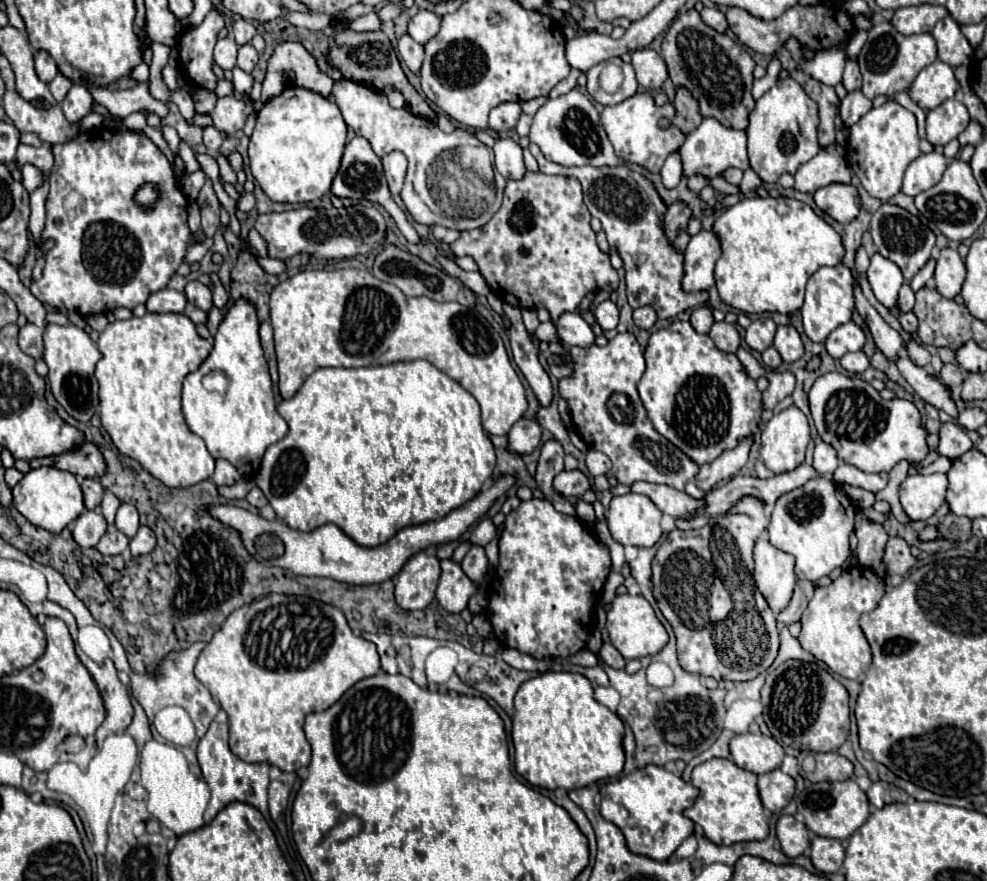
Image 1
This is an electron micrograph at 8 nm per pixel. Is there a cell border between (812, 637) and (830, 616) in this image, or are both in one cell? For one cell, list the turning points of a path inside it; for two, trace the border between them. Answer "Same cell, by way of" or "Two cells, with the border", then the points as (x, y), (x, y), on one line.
Same cell, by way of (823, 628)

